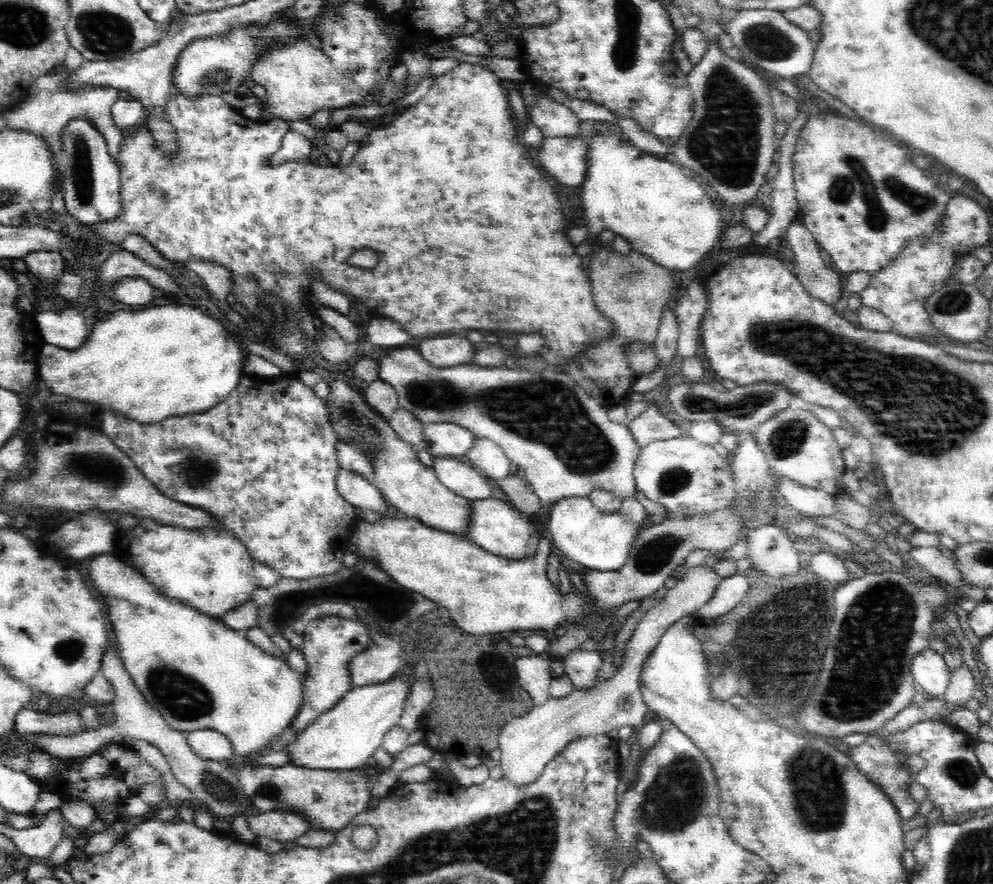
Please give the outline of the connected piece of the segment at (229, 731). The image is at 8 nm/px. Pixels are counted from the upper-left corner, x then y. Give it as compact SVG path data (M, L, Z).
M100 554L100 556L96 556L96 558L90 562L90 566L88 566L88 574L90 574L91 581L94 582L93 588L96 588L96 590L104 596L104 600L106 600L108 618L110 618L110 622L112 622L112 626L114 627L117 645L116 650L120 659L122 659L125 669L130 674L134 684L136 684L138 691L148 701L148 704L160 712L164 720L166 720L174 730L180 730L184 733L202 729L217 730L230 739L235 756L248 756L251 753L266 748L266 746L268 746L276 736L282 734L296 718L303 702L304 676L292 670L286 661L280 660L278 656L266 654L264 650L261 650L258 646L248 641L247 638L244 637L244 634L239 636L237 632L228 628L220 618L203 614L200 610L188 605L188 603L184 601L180 601L180 599L172 599L172 597L160 593L160 591L144 577L140 569L136 569L136 567L126 564L126 562L120 562L120 560L118 560L116 556L112 556L112 554Z

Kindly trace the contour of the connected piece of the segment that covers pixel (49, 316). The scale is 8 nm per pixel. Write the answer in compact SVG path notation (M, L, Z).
M65 306L59 310L36 311L32 315L45 344L74 350L84 344L90 334L84 310L80 308Z

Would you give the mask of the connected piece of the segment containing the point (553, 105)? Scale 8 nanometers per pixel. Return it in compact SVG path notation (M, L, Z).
M542 95L529 109L533 122L546 138L579 136L581 120L564 104L548 95Z

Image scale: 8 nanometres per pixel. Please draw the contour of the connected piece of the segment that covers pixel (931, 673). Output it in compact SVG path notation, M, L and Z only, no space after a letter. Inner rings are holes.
M931 649L914 658L911 675L914 683L926 691L927 697L942 698L951 682L951 672L943 656Z

